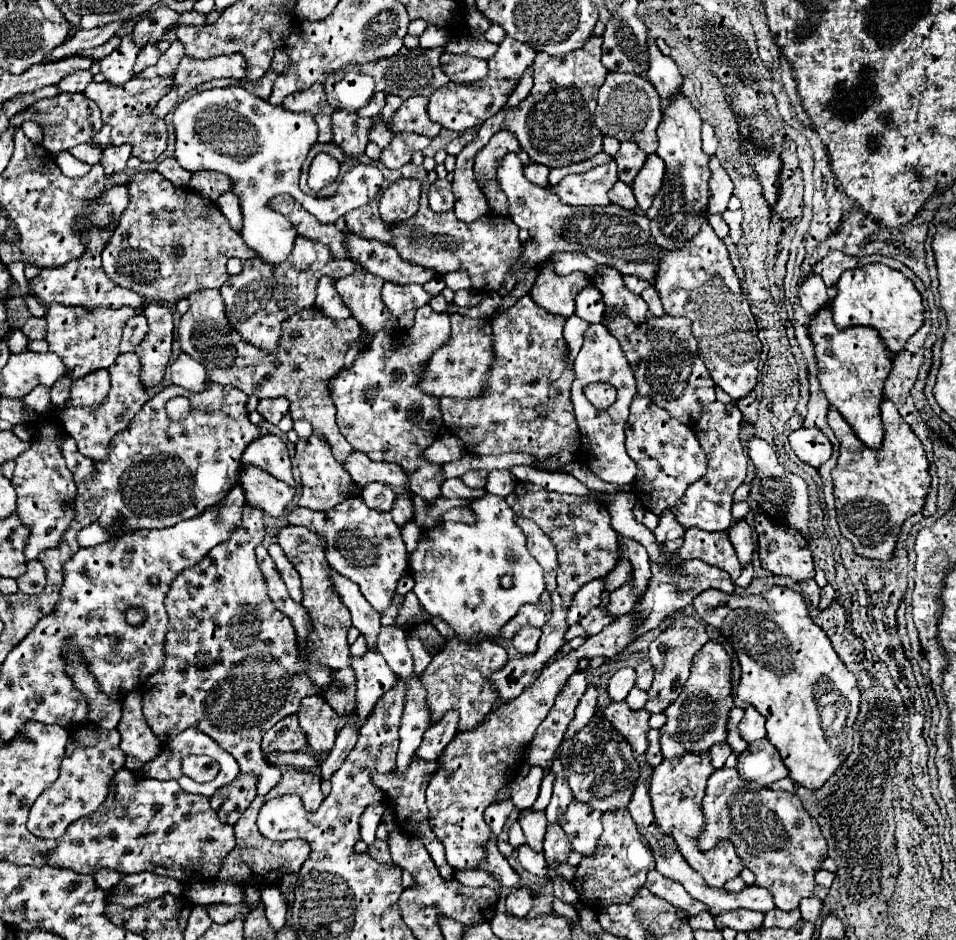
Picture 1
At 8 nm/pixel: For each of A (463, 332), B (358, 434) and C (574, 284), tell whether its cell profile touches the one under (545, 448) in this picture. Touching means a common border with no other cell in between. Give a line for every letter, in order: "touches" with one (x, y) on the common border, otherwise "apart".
A: touches (487, 371)
B: touches (441, 413)
C: touches (544, 308)

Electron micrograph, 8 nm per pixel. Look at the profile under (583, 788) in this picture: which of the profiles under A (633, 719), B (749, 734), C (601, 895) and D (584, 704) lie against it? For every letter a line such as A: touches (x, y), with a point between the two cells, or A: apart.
A: touches (618, 733)
B: apart
C: touches (614, 811)
D: touches (582, 728)

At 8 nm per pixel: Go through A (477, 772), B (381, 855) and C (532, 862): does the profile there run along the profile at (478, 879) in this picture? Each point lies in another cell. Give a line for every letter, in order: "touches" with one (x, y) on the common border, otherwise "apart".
A: touches (468, 868)
B: apart
C: apart

